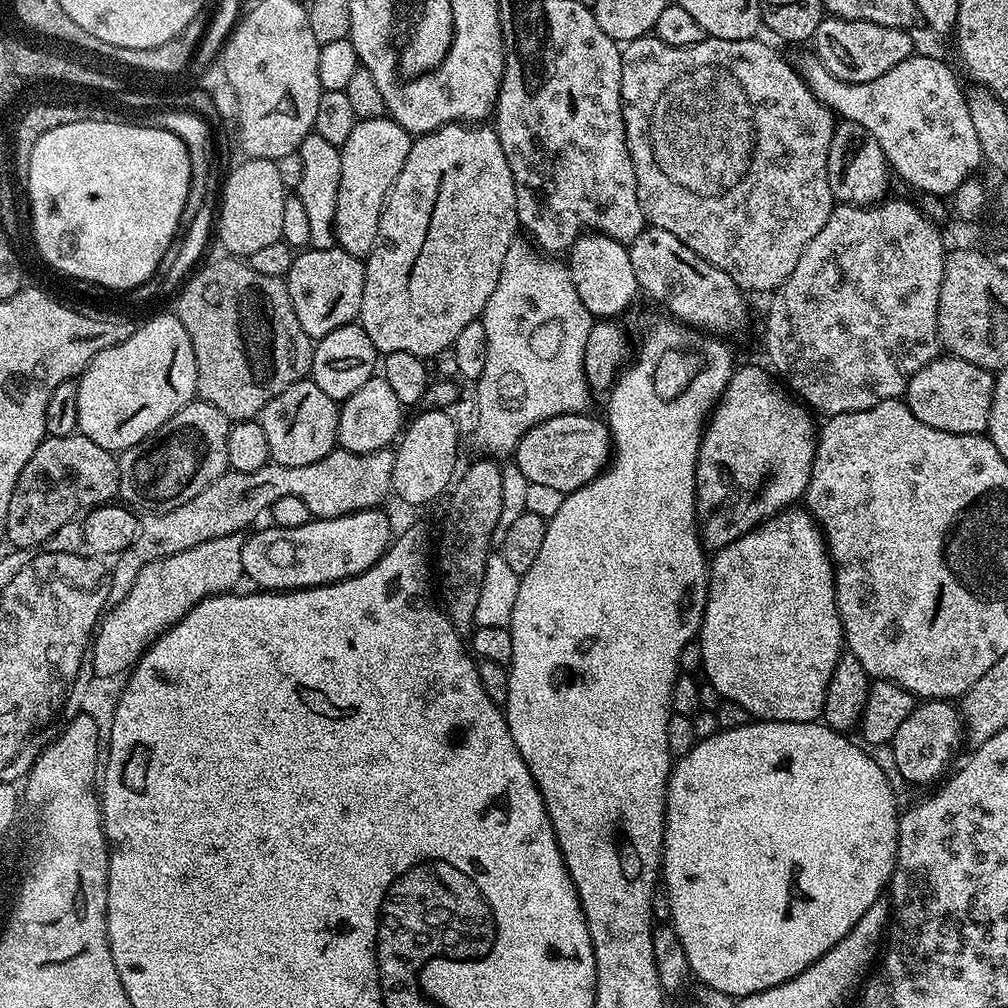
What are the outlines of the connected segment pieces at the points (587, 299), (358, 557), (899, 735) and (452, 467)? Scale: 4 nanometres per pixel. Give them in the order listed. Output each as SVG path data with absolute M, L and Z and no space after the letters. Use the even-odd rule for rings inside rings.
M603 234L577 235L567 253L566 263L578 290L578 298L582 298L586 310L593 317L616 318L619 312L624 312L631 306L632 299L638 295L630 254L619 240L611 240Z
M367 508L325 520L313 518L298 529L300 532L268 526L268 536L259 536L257 531L253 531L244 540L244 574L254 578L260 590L319 588L360 576L382 559L394 539L392 524L380 508Z
M930 699L917 703L910 718L906 718L902 726L898 726L890 741L894 759L898 762L898 774L902 774L909 785L928 784L936 779L939 781L949 771L948 763L959 750L960 740L962 744L962 717L955 703Z
M424 410L421 413L421 416L413 418L412 425L410 420L403 429L394 448L396 461L392 475L392 492L408 504L428 504L440 495L443 497L457 475L456 451L460 448L460 436L456 433L455 422L444 410Z

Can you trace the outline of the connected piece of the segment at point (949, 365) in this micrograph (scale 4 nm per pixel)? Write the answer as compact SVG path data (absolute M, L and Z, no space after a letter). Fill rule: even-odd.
M956 354L930 361L908 380L906 403L909 410L926 426L943 432L953 432L963 436L983 433L988 426L992 391L996 385L993 373L974 366Z

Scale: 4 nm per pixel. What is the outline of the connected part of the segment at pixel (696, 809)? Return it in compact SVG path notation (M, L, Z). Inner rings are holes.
M760 720L759 722L749 722L746 725L738 726L736 729L726 729L716 732L710 738L705 740L697 740L696 744L690 750L690 754L679 757L672 765L672 772L668 775L668 799L664 805L664 858L662 861L662 884L668 889L670 910L672 916L670 923L672 928L678 934L678 938L682 942L682 950L686 950L686 958L688 959L688 967L691 975L696 976L701 981L703 987L713 988L733 998L743 998L761 992L767 988L778 986L782 982L786 982L790 978L794 978L798 974L802 974L802 970L806 970L806 966L810 966L814 961L822 958L836 943L841 942L851 932L851 928L866 914L866 910L870 909L876 900L881 899L884 888L889 887L892 879L892 871L896 868L896 847L898 846L898 807L896 808L897 793L890 786L890 782L886 782L886 774L882 774L882 770L878 770L878 762L874 762L874 758L859 743L848 740L845 733L836 732L829 728L824 722L786 722L785 720Z

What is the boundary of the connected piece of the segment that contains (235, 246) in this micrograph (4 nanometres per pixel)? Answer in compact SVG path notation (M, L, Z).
M241 159L241 164L228 176L224 184L224 197L218 204L218 234L220 230L220 244L225 253L236 258L246 258L250 254L258 254L265 246L282 239L282 210L284 209L284 176L280 173L281 165L274 160Z

